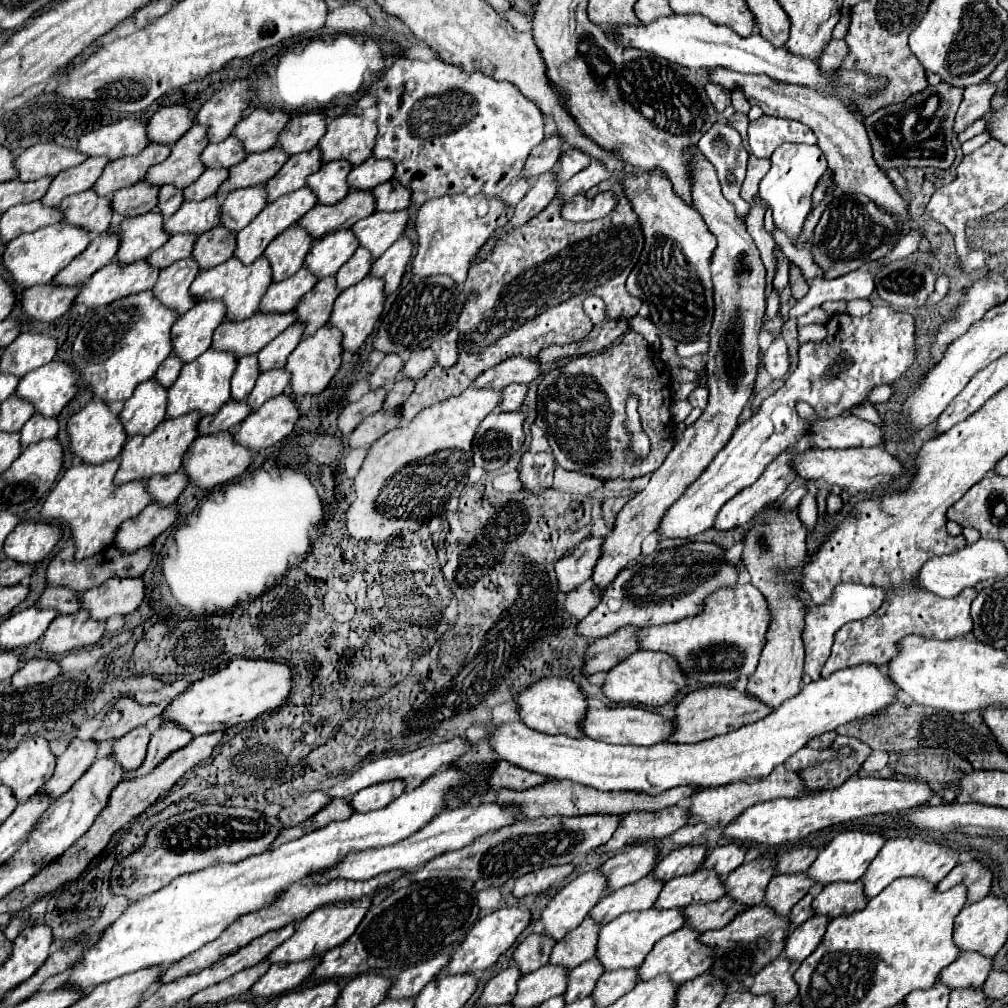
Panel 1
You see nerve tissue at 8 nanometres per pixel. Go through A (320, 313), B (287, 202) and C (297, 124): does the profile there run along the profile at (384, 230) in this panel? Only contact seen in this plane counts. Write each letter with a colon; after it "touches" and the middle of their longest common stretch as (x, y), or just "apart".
A: apart
B: apart
C: apart

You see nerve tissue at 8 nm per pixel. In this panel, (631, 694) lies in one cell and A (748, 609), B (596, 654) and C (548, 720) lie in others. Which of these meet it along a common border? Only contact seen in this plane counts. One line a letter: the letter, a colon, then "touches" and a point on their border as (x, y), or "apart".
A: touches (671, 655)
B: touches (621, 660)
C: apart

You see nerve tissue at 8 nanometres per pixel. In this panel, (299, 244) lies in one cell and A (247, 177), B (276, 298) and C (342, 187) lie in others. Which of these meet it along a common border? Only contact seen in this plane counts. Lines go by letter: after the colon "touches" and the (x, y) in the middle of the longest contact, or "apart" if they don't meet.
A: apart
B: touches (289, 276)
C: apart

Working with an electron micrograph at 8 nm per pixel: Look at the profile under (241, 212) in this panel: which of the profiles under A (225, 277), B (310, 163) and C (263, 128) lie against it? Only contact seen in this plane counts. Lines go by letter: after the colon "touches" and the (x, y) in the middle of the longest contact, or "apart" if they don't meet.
A: apart
B: touches (267, 194)
C: apart

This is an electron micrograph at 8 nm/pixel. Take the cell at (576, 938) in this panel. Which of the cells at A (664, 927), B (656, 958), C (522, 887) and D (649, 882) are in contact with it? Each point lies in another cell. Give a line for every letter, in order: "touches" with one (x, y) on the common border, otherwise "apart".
A: touches (596, 941)
B: apart
C: apart
D: touches (594, 919)

